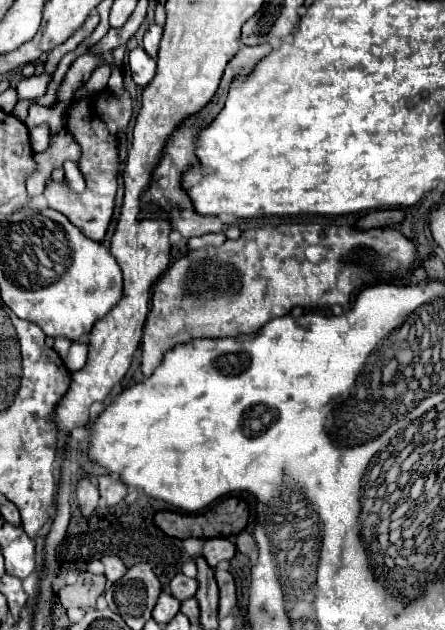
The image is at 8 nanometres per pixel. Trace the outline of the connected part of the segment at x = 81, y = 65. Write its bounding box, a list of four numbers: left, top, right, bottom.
[59,53,105,101]

